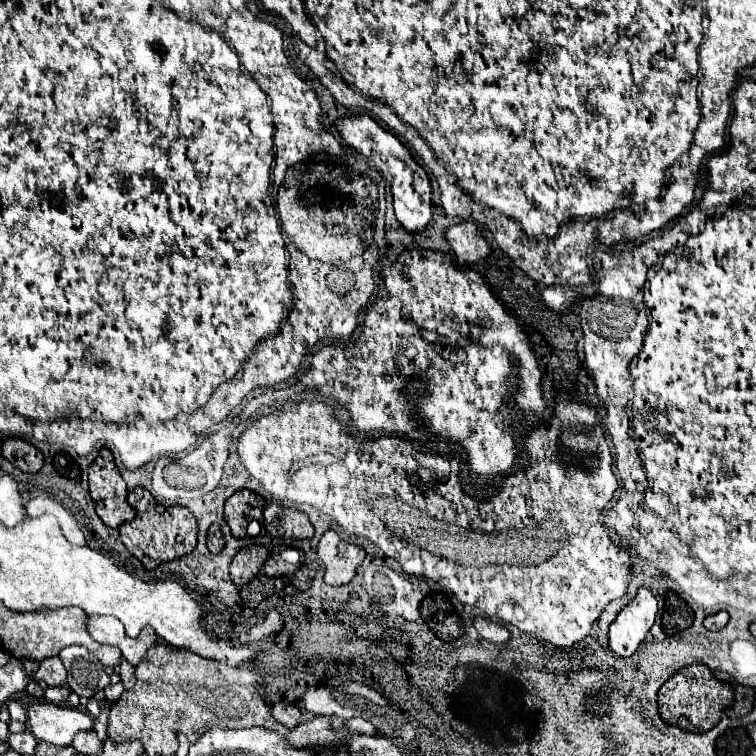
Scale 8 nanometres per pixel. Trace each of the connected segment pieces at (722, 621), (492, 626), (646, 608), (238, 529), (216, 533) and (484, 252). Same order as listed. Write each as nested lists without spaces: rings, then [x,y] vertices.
[[[717,612],[717,614],[711,614],[705,618],[705,628],[707,630],[721,630],[725,628],[729,622],[729,614],[727,612]]]
[[[475,618],[473,620],[473,626],[475,626],[475,630],[485,638],[485,640],[489,640],[489,642],[507,642],[509,640],[509,632],[507,632],[507,628],[503,628],[503,626],[499,626],[497,622],[493,622],[493,620],[489,620],[489,618]]]
[[[639,588],[637,596],[617,614],[609,626],[609,646],[619,656],[633,656],[657,614],[657,600],[647,588]]]
[[[239,490],[225,502],[225,522],[231,528],[231,534],[235,538],[247,536],[247,524],[257,518],[263,520],[263,506],[265,500],[259,498],[253,490]]]
[[[213,524],[213,526],[209,528],[209,532],[207,532],[207,548],[209,548],[213,554],[219,554],[219,552],[223,550],[223,546],[225,546],[223,534],[221,534],[219,526]]]
[[[461,222],[461,224],[453,224],[447,232],[447,242],[451,244],[459,266],[469,266],[469,264],[477,264],[483,262],[487,258],[491,258],[491,246],[489,242],[483,238],[483,234],[479,232],[479,228],[473,222]]]

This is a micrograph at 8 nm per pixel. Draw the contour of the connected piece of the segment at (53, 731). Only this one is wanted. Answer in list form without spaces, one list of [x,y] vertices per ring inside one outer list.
[[[35,702],[27,706],[27,730],[43,742],[69,746],[79,730],[93,728],[93,718],[77,708],[51,702]]]

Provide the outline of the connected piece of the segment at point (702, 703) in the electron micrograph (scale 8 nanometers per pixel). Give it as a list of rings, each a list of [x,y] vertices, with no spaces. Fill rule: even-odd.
[[[693,664],[681,668],[673,678],[669,678],[659,688],[659,714],[665,722],[691,732],[711,730],[723,716],[723,710],[733,700],[733,688],[729,682],[717,680],[711,670],[703,664]]]

